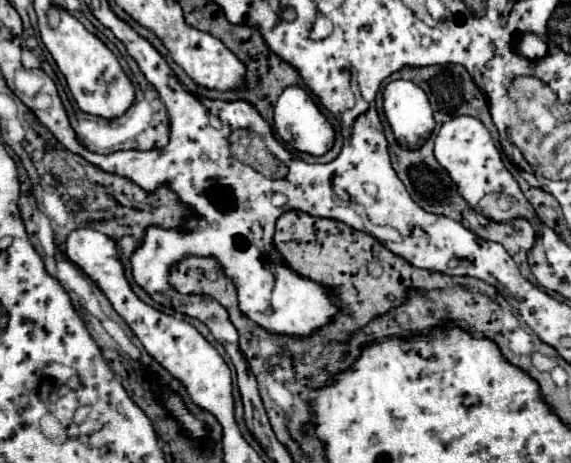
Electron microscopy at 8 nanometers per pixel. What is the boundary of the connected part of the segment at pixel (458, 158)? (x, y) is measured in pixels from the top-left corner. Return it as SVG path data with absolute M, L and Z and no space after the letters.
M462 116L462 118L452 118L450 122L442 124L438 136L436 136L436 146L434 146L436 160L448 170L448 174L454 178L458 190L462 190L462 196L466 202L470 202L472 208L478 206L484 194L488 192L502 192L508 196L514 196L518 202L528 202L514 180L514 176L508 172L508 168L502 162L502 156L488 132L488 128L478 122L478 118Z

